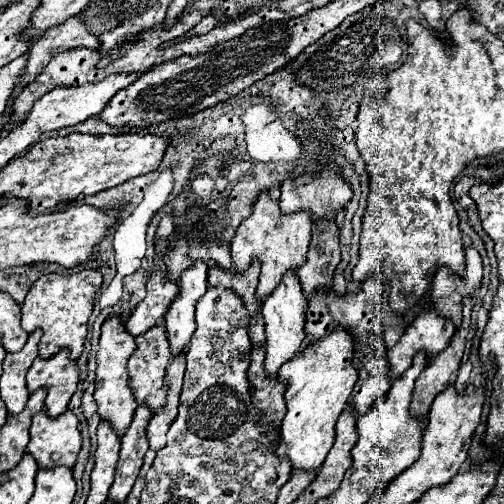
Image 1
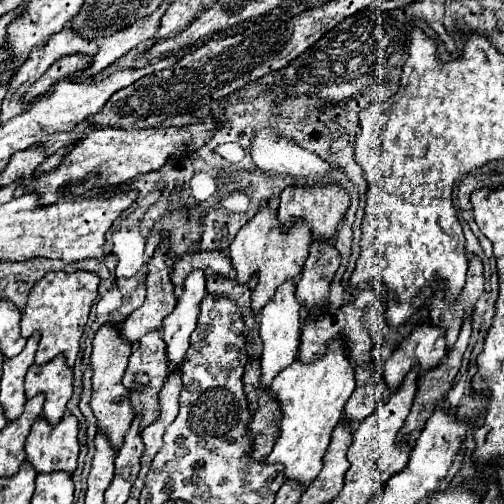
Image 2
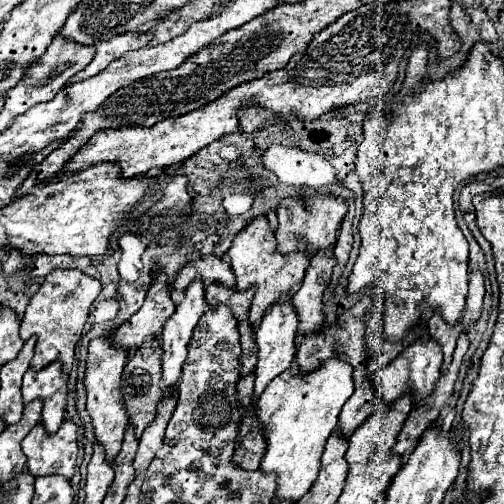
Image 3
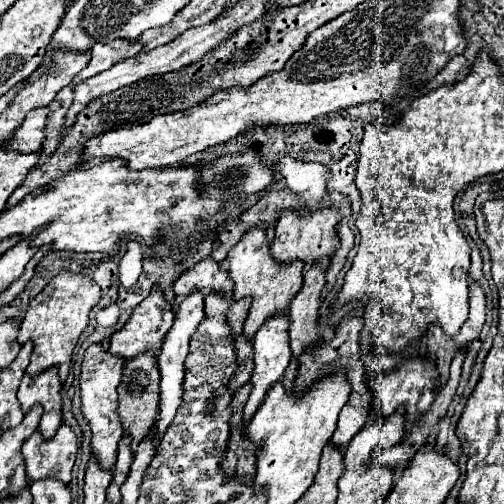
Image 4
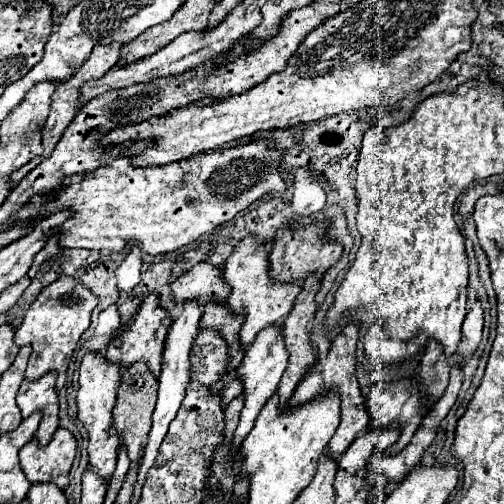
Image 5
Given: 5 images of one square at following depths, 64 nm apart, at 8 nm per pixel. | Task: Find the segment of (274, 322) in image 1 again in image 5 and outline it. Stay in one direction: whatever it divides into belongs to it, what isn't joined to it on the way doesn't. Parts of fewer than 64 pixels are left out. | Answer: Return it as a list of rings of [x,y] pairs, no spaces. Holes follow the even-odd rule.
[[[266,328],[264,332],[260,332],[260,336],[254,340],[254,344],[250,344],[246,348],[244,358],[242,358],[240,366],[236,368],[236,378],[244,386],[244,392],[242,392],[244,408],[242,408],[242,414],[240,414],[238,428],[234,432],[232,452],[236,452],[236,448],[240,448],[240,444],[244,442],[244,436],[248,436],[248,430],[254,428],[256,416],[260,414],[264,404],[270,400],[270,396],[276,392],[280,376],[286,368],[286,362],[288,362],[288,352],[284,352],[284,340],[280,340],[280,328]]]

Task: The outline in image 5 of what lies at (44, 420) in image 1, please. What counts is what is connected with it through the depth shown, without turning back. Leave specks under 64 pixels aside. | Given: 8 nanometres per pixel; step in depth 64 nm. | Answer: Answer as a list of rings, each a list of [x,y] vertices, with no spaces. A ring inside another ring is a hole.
[[[58,428],[48,446],[30,440],[20,450],[20,466],[32,484],[52,482],[58,488],[68,486],[68,470],[76,456],[76,438],[72,432]]]

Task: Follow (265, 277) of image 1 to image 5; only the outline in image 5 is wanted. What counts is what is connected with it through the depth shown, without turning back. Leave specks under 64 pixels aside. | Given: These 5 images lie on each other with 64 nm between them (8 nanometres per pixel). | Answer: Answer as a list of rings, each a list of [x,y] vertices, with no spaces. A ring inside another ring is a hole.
[[[254,236],[244,238],[238,248],[230,254],[226,260],[224,270],[224,282],[232,288],[232,294],[228,298],[228,306],[236,316],[244,316],[244,324],[240,330],[240,346],[246,348],[252,344],[260,330],[268,326],[280,326],[284,324],[286,316],[294,308],[296,296],[300,294],[300,284],[274,284],[274,280],[268,276],[268,252],[266,246],[256,242]]]

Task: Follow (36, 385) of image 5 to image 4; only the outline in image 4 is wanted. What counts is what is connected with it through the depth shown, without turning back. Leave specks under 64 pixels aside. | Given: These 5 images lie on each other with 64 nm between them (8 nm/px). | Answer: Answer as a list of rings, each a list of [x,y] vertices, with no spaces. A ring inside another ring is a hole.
[[[48,368],[40,376],[24,376],[18,388],[18,402],[22,412],[26,414],[34,404],[44,408],[44,416],[40,420],[40,434],[44,440],[52,440],[58,426],[62,424],[62,398],[60,398],[62,384],[58,380],[58,370]]]

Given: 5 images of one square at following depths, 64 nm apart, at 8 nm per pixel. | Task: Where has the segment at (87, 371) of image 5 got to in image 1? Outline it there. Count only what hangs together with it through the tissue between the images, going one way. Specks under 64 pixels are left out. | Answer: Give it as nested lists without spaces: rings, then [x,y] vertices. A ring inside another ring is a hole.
[[[110,316],[104,324],[102,324],[102,334],[100,334],[100,342],[98,342],[98,352],[96,352],[96,392],[94,392],[94,400],[98,406],[98,414],[102,420],[108,420],[108,424],[112,426],[112,430],[120,436],[124,436],[124,432],[128,430],[132,416],[138,408],[132,390],[128,388],[128,370],[126,370],[126,362],[132,356],[136,348],[136,342],[132,336],[128,336],[128,332],[124,332],[124,322],[118,316]]]

